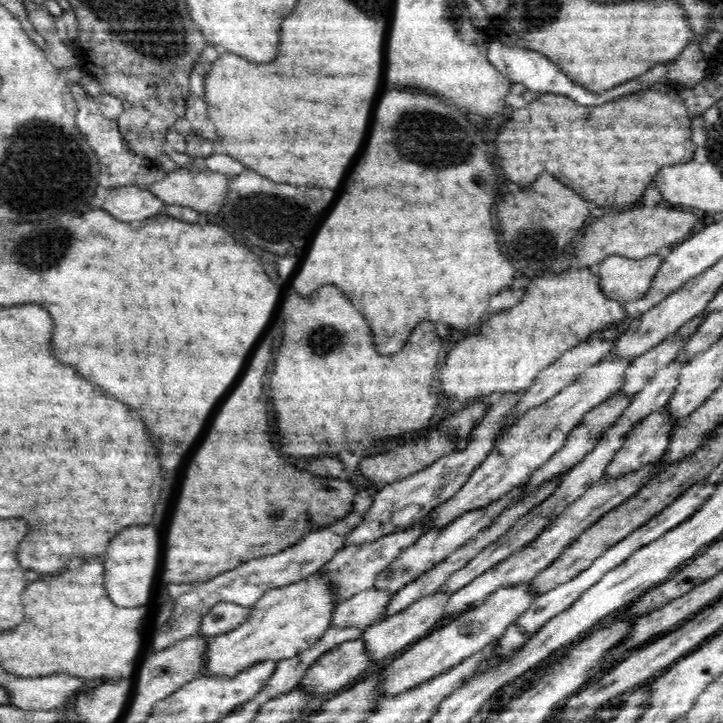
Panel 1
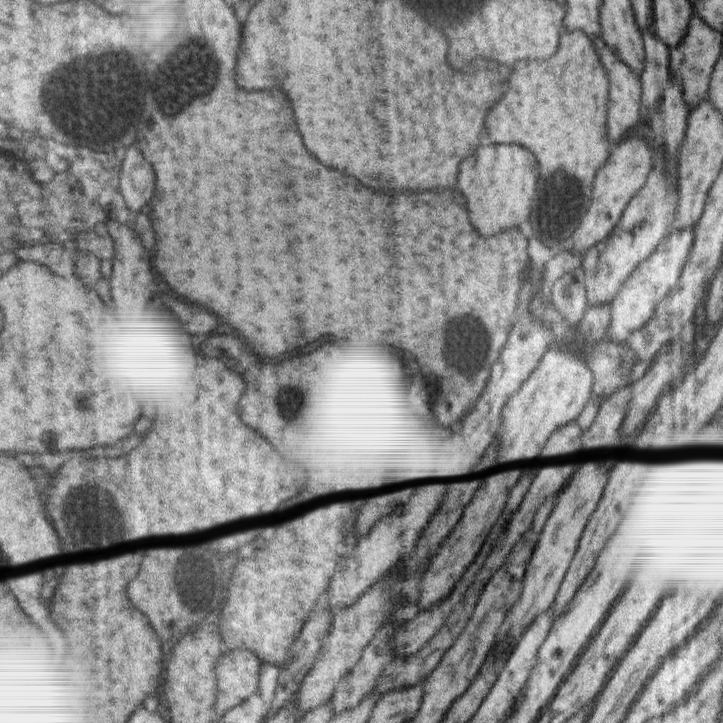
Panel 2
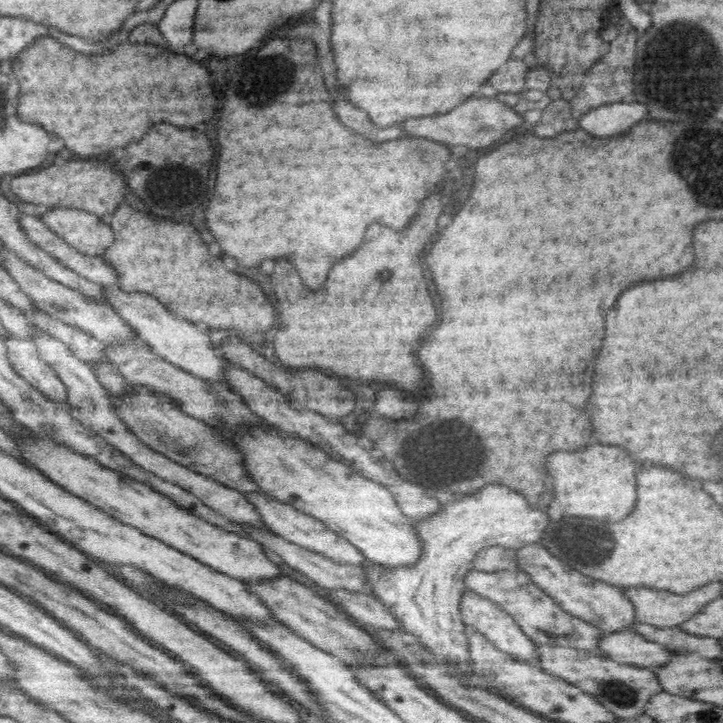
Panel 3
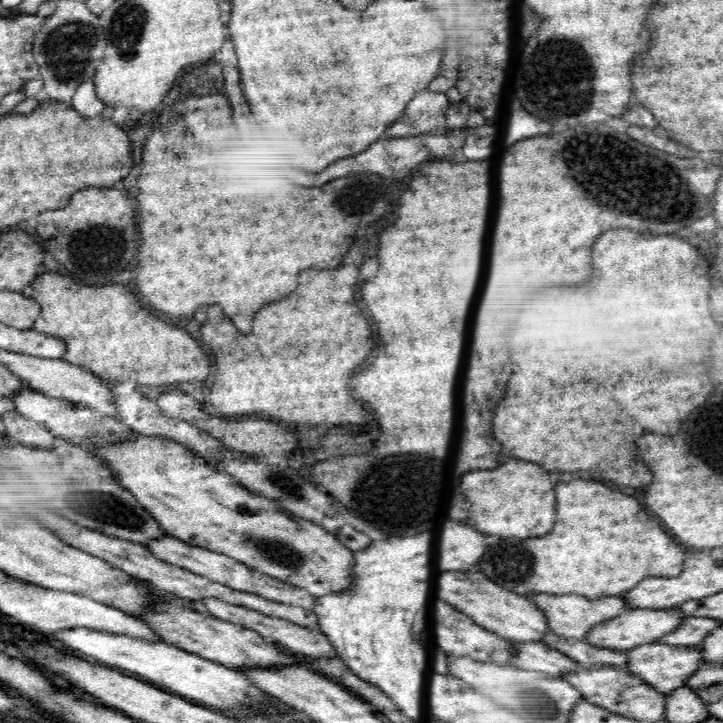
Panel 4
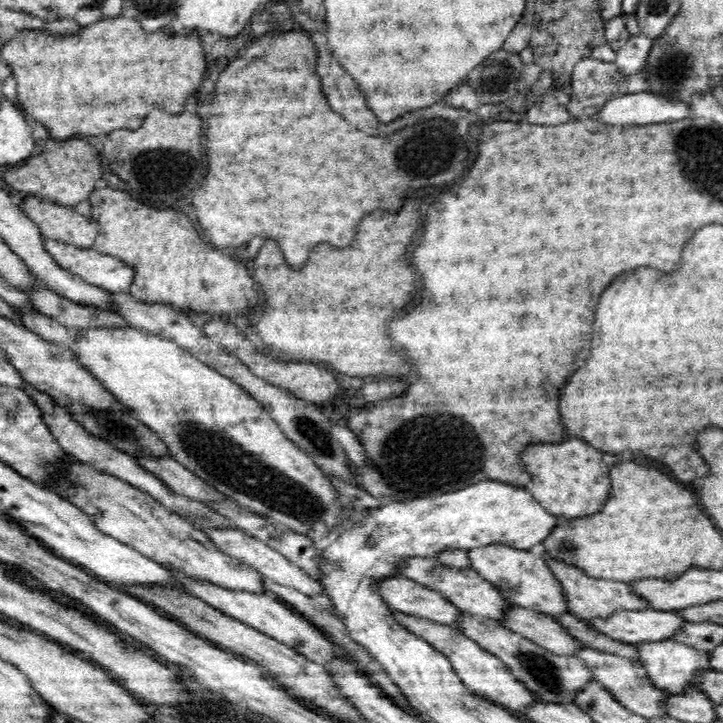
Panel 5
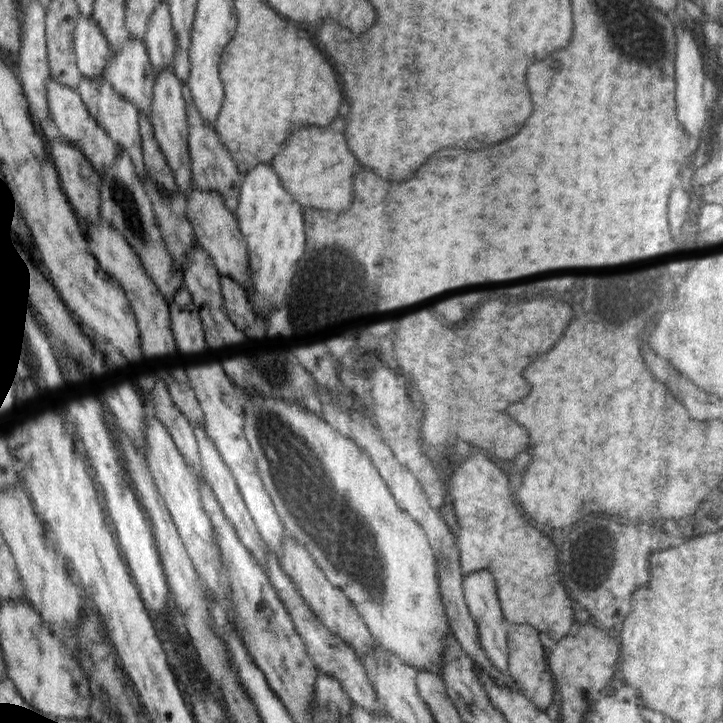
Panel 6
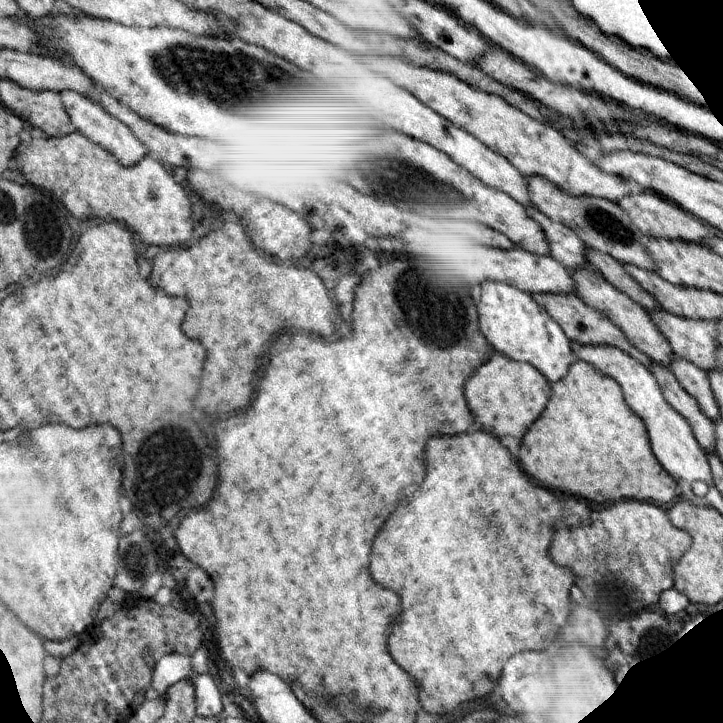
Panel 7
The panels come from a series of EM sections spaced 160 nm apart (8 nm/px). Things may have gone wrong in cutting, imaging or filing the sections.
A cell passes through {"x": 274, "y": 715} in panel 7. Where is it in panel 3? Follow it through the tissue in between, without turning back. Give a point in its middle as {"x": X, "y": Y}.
{"x": 608, "y": 120}

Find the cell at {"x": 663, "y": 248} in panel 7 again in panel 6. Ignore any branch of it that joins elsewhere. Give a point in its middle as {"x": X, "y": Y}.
{"x": 72, "y": 122}

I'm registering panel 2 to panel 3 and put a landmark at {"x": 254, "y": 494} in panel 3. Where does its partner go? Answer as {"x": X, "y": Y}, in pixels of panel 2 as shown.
{"x": 492, "y": 513}

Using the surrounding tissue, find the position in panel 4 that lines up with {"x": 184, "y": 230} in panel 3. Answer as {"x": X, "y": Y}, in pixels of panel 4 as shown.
{"x": 110, "y": 304}

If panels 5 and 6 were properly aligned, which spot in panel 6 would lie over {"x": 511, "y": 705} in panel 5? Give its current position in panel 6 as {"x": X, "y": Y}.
{"x": 74, "y": 201}

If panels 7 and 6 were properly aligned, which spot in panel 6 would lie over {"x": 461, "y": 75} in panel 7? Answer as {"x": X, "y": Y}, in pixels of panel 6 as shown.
{"x": 167, "y": 421}

